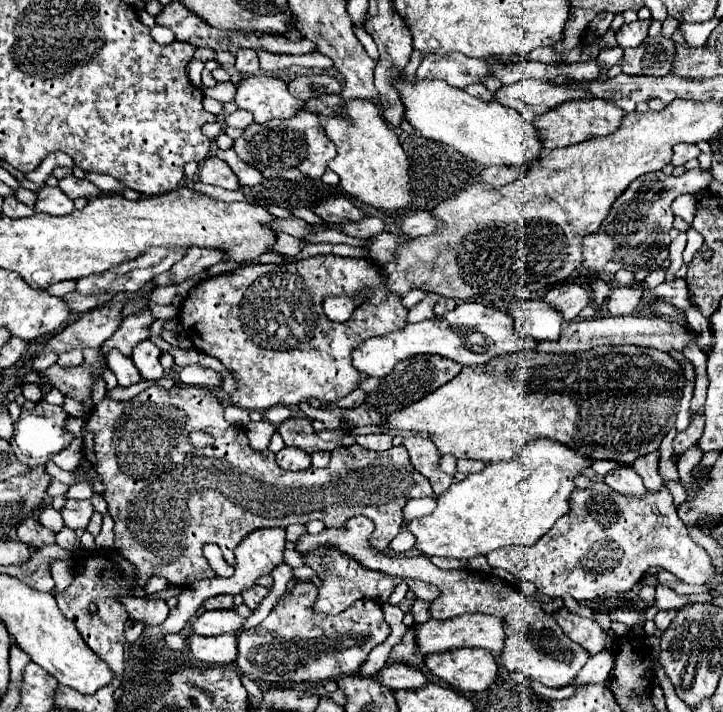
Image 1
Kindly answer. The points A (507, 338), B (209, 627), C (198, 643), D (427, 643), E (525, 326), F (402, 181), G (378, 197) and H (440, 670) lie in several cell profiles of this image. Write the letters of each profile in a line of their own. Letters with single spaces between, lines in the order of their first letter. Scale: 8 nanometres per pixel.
A
B
C
D
E
F G
H

